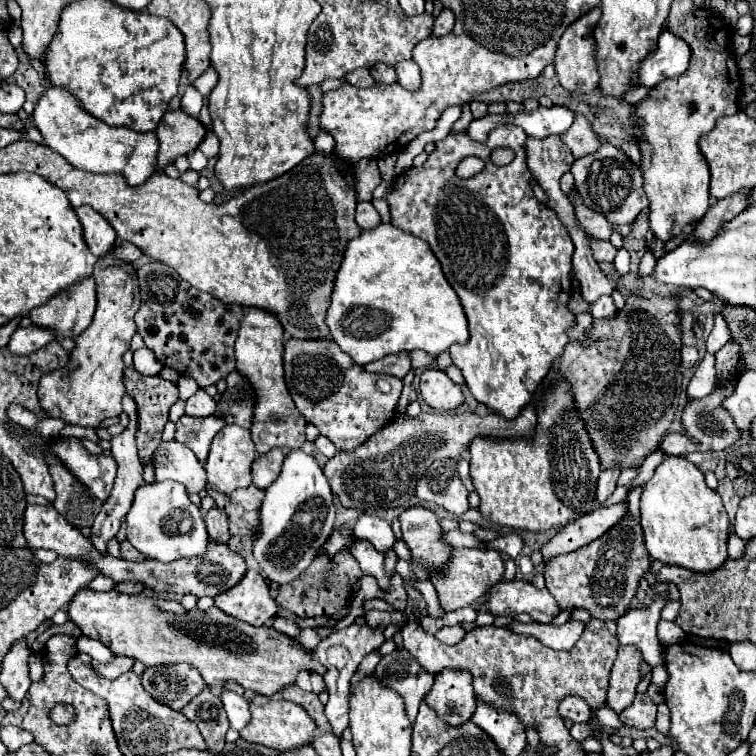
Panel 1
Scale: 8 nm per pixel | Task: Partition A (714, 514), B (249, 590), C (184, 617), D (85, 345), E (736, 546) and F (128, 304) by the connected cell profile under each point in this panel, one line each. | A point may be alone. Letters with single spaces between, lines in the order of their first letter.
A
B
C
D F
E

